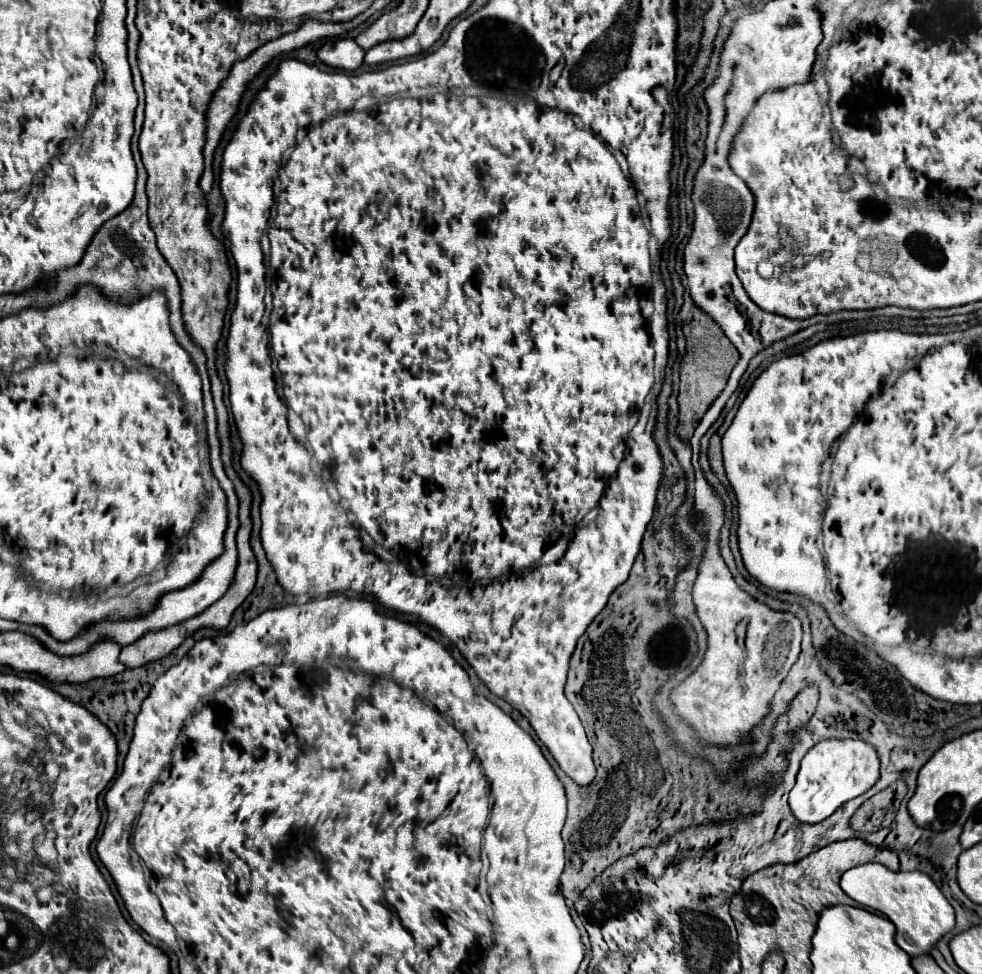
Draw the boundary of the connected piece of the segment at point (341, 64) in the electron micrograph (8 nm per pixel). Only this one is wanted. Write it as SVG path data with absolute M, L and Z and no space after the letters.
M338 39L322 45L318 59L332 69L356 71L364 63L364 49L360 49L354 39Z

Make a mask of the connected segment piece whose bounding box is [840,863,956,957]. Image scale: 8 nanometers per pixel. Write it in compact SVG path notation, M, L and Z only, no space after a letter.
M866 863L846 871L840 879L840 887L860 905L884 913L896 927L898 947L904 949L910 957L930 953L938 939L954 929L954 909L926 873L894 873L880 863Z

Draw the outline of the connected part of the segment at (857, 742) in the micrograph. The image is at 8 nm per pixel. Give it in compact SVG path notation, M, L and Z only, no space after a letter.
M822 739L804 755L788 805L800 823L814 825L828 819L846 801L866 793L878 779L880 759L870 743L862 739Z

